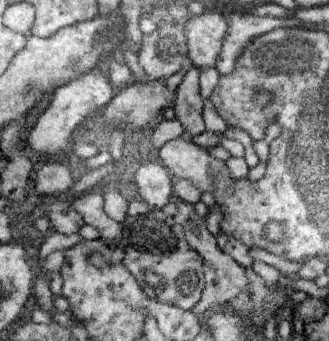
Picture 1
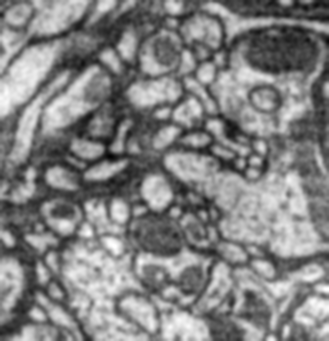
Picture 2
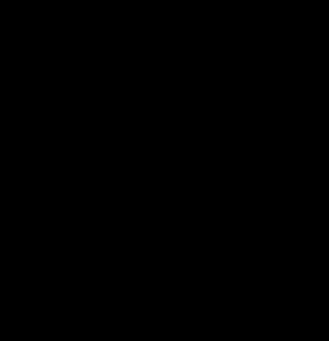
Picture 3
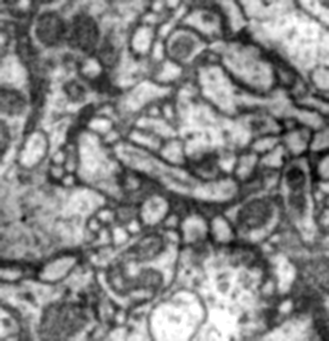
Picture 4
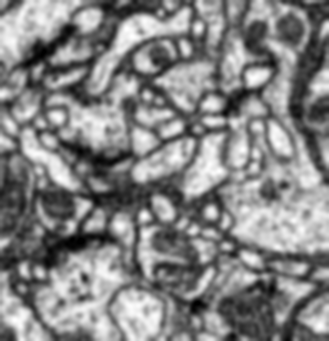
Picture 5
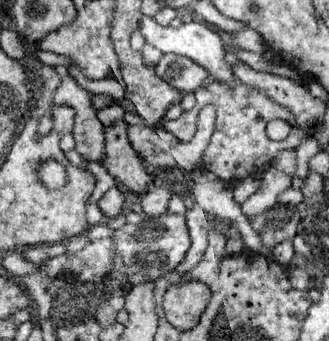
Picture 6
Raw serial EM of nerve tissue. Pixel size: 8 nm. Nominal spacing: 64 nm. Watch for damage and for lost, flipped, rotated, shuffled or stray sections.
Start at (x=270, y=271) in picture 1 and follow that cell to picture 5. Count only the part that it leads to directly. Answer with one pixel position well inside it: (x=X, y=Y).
(x=256, y=261)

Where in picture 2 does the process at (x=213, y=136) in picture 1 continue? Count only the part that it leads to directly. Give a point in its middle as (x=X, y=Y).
(x=200, y=140)

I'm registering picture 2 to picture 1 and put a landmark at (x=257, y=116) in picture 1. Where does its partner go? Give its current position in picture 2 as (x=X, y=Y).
(x=257, y=116)

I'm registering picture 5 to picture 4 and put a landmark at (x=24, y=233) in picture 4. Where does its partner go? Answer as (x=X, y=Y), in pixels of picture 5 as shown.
(x=290, y=226)

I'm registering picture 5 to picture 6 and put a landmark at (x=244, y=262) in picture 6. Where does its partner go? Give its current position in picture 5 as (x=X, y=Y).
(x=90, y=248)

